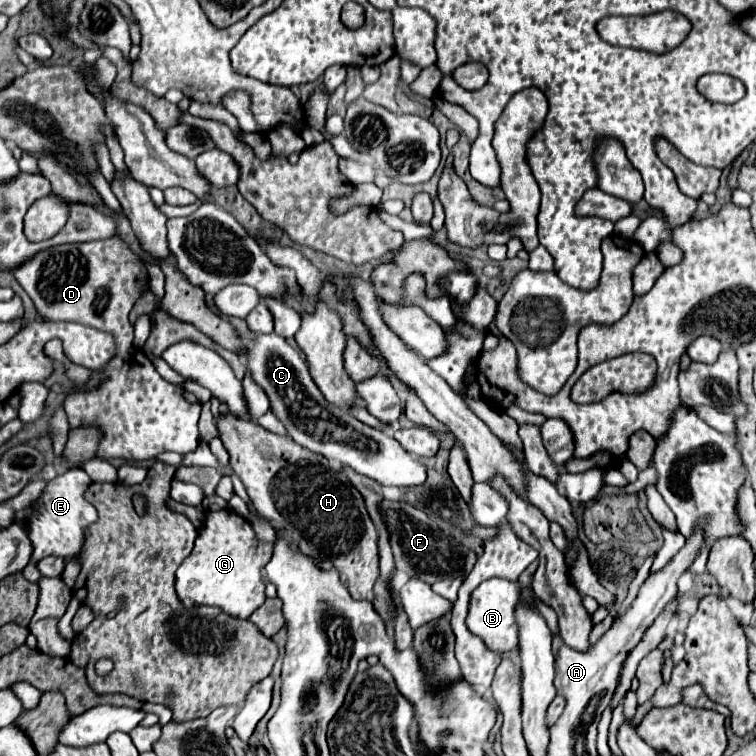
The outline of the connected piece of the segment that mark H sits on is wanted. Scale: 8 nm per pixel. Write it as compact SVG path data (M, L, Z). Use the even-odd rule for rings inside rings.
M231 413L219 415L217 431L227 453L231 455L231 469L243 481L257 513L283 527L289 539L307 557L315 561L331 559L333 567L347 577L347 589L353 599L373 601L373 583L380 569L381 579L391 593L399 617L393 635L395 647L405 651L413 641L413 629L407 623L407 615L401 609L393 585L396 570L389 544L389 531L378 509L378 503L383 499L383 486L356 473L349 466L343 465L341 469L344 473L341 473L337 461L329 461L317 453L311 453L309 449L303 449L291 441L291 437L275 435L261 425L239 419ZM369 515L380 529L379 555L377 531Z

